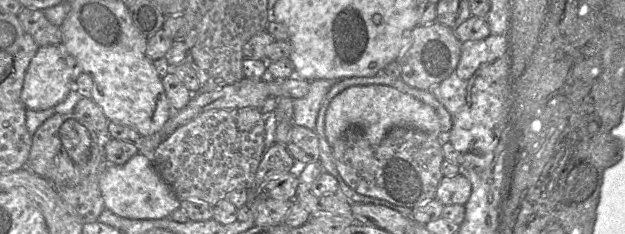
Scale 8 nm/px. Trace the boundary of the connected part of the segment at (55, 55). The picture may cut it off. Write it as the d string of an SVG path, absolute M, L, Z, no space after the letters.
M55 45L40 46L27 69L20 101L26 109L42 111L61 103L72 88L72 70L65 62L62 49Z

